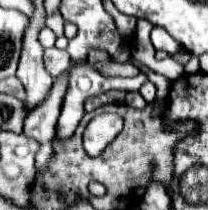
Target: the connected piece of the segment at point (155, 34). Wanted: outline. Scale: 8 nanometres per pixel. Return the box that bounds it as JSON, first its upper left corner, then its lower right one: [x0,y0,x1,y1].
[151,28,169,52]

